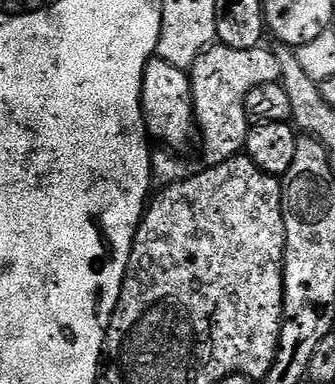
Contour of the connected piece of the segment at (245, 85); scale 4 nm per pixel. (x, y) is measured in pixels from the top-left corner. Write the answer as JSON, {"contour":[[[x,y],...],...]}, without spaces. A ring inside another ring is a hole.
{"contour":[[[216,43],[201,55],[197,55],[189,70],[189,76],[198,136],[203,136],[207,145],[242,146],[247,139],[248,130],[231,129],[231,97],[243,99],[255,87],[278,82],[284,72],[285,66],[267,47],[237,51]]]}

